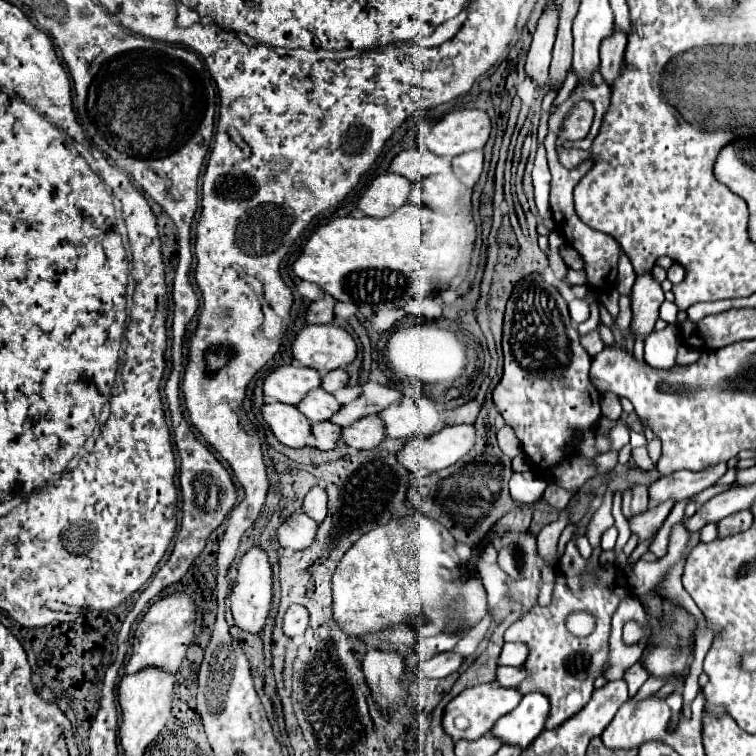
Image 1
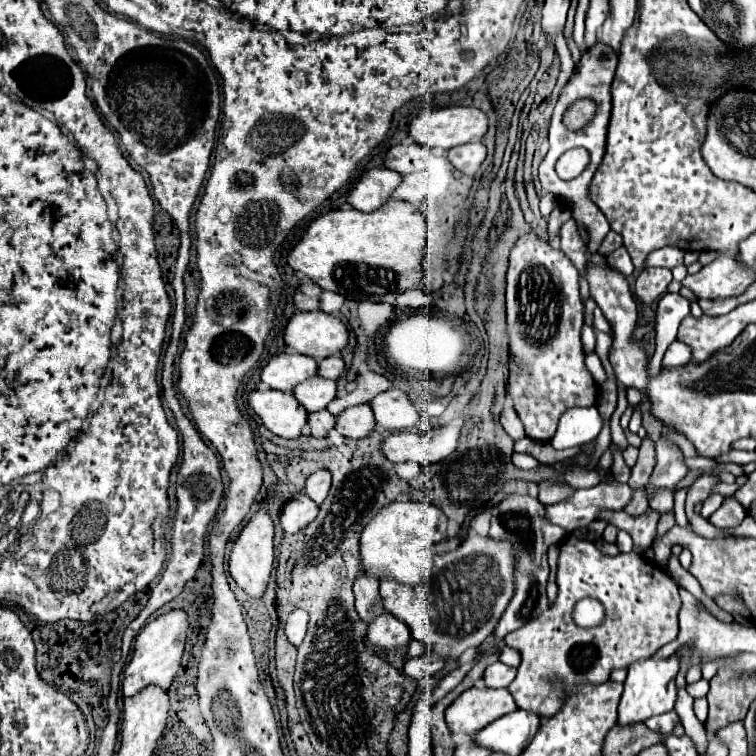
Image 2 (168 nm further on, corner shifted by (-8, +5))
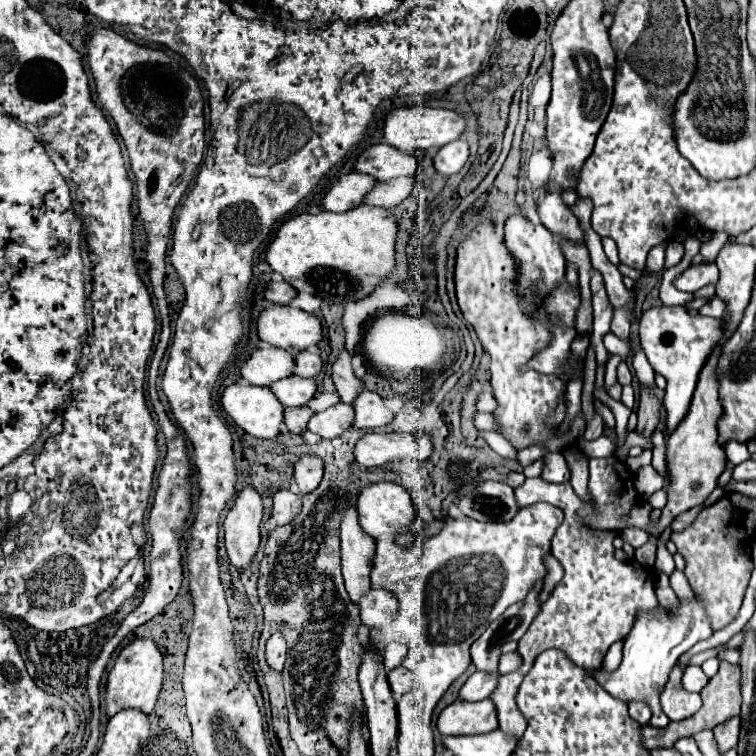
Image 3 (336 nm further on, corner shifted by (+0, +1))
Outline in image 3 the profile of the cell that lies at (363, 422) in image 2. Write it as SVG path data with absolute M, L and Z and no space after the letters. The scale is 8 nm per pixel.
M334 404L326 408L324 412L318 412L312 416L312 422L308 422L308 430L320 434L322 438L338 438L342 436L354 422L354 408L350 404Z

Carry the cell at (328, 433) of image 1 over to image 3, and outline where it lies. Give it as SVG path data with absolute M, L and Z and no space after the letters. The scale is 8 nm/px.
M300 406L300 408L288 408L284 412L284 424L288 426L288 430L292 434L302 434L308 426L308 420L312 418L312 410L308 406Z

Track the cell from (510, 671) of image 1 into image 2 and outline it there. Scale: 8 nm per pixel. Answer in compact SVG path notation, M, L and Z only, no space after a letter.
M494 662L484 670L484 684L488 688L506 688L516 676L516 668L510 668L502 662Z

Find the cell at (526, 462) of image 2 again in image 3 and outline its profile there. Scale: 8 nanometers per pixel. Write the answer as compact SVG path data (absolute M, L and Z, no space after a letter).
M480 432L480 436L488 442L488 446L500 454L502 458L506 460L516 460L518 458L518 450L502 436L502 434L496 434L496 432Z

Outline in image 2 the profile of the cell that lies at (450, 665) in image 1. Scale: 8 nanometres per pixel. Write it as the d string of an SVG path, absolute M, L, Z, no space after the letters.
M424 654L412 660L406 660L404 664L404 674L414 678L414 680L422 680L422 678L430 678L436 672L440 672L444 668L444 660L434 656L434 654Z

